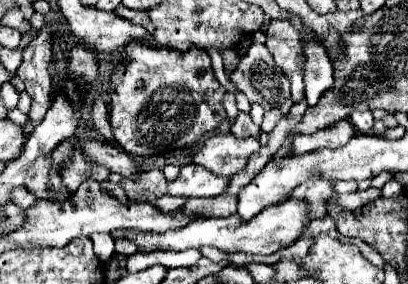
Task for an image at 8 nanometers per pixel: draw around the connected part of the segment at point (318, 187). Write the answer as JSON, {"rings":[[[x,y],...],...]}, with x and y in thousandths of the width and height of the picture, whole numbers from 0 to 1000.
{"rings":[[[765,623],[760,637],[750,637],[730,665],[721,665],[711,680],[711,694],[755,708],[760,764],[779,771],[779,764],[799,757],[799,715],[804,715],[804,694],[814,694],[814,680],[819,680],[819,637],[794,630],[794,623]]]}

